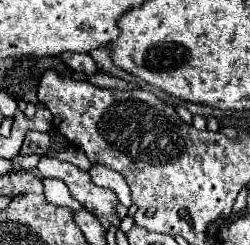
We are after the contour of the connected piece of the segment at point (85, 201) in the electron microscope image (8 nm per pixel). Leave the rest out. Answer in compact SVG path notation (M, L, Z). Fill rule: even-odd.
M42 157L36 167L42 173L42 177L62 179L68 185L72 197L78 203L82 203L88 211L92 211L96 215L96 219L106 229L110 229L112 225L116 225L116 227L120 225L120 219L118 219L116 211L114 211L114 207L118 203L114 191L96 187L90 181L88 173L84 173L78 167L74 167L72 163L64 163L64 161L56 159L56 157Z

